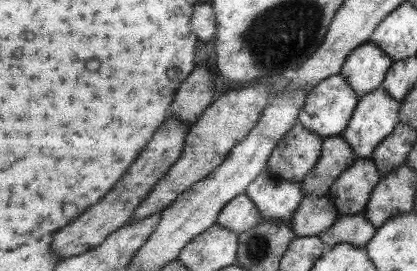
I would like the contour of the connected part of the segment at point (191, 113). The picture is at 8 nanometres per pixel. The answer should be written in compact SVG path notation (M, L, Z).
M207 66L195 68L175 92L175 100L169 106L171 116L181 124L192 125L213 100L213 78L215 74Z

